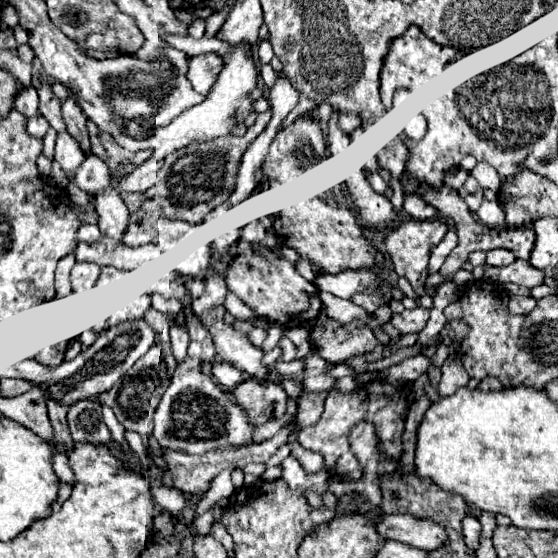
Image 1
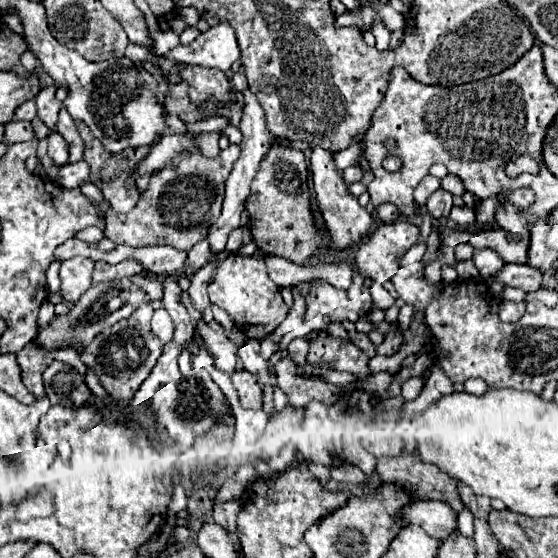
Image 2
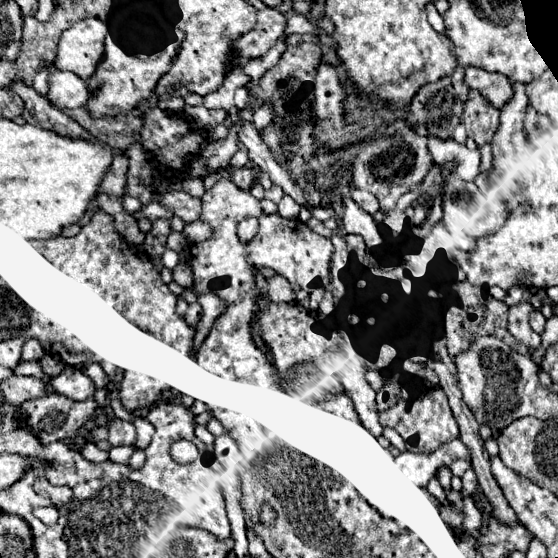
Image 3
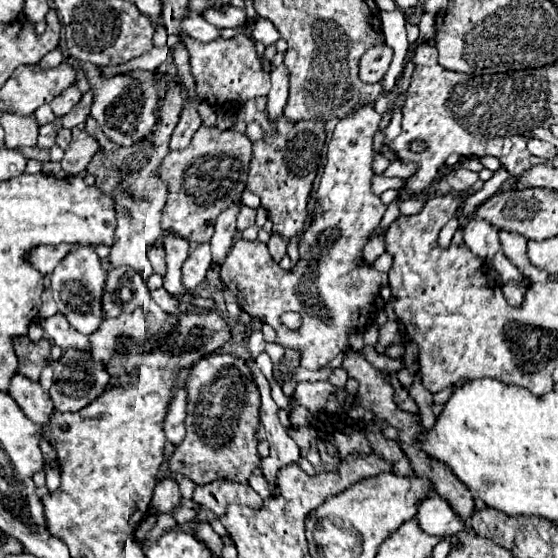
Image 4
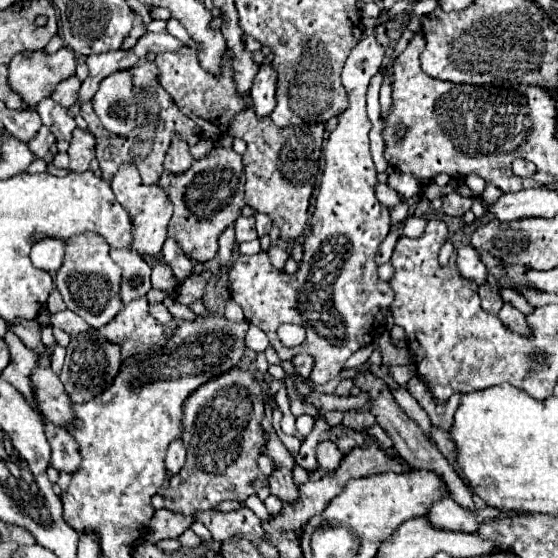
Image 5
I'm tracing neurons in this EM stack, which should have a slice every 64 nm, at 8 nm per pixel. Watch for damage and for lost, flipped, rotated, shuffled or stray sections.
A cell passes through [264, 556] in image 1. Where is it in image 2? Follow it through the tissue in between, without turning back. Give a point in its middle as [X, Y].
[271, 530]

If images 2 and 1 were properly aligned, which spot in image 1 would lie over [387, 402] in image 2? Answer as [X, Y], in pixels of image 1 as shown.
[406, 398]

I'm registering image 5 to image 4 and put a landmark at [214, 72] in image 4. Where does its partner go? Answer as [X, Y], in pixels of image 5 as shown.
[195, 87]

